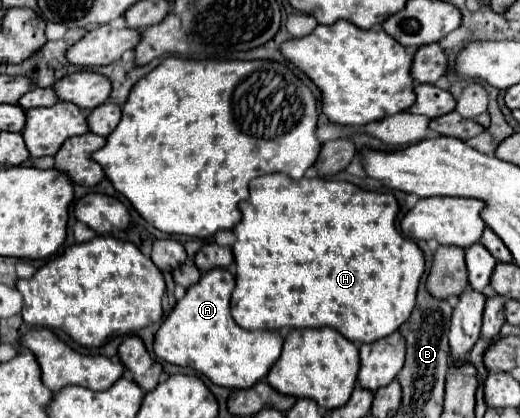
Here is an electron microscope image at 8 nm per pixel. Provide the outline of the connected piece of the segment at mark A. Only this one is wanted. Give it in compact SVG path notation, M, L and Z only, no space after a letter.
M211 269L203 273L199 283L187 289L185 297L177 301L175 309L163 321L155 333L153 353L157 359L187 367L193 361L193 369L205 375L211 383L233 389L249 389L263 379L271 365L279 359L283 349L283 337L279 331L245 331L241 329L229 309L235 277L227 269Z

